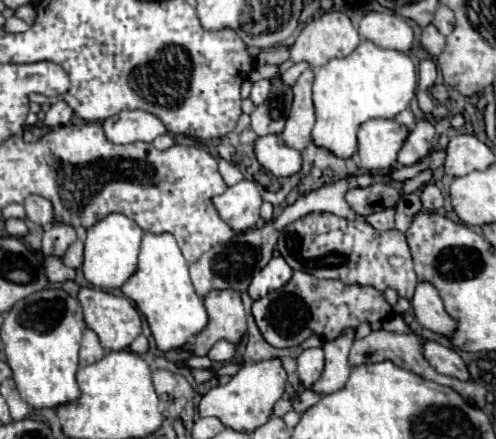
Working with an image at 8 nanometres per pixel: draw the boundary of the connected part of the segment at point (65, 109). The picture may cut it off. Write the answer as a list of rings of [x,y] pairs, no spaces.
[[[56,102],[56,104],[52,104],[52,108],[46,112],[46,118],[44,118],[44,126],[50,126],[50,128],[54,128],[54,126],[62,126],[62,124],[68,124],[70,122],[70,118],[72,118],[72,114],[74,114],[74,110],[66,104],[66,102]]]

